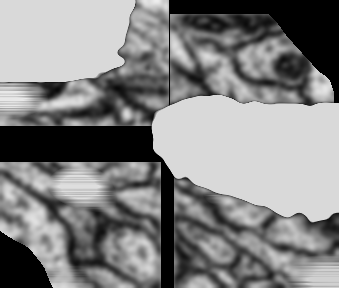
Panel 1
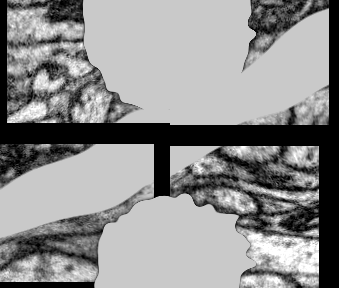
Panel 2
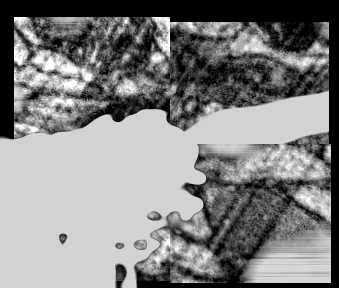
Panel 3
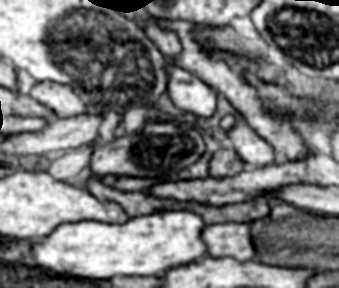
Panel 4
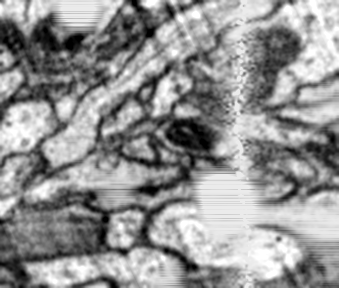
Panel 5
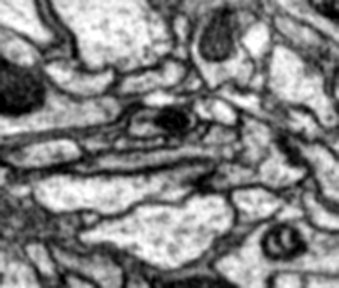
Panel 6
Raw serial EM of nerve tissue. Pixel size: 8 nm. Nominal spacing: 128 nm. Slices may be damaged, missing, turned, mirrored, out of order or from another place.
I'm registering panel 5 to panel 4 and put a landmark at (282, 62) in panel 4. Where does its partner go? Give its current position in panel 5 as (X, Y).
(85, 54)

